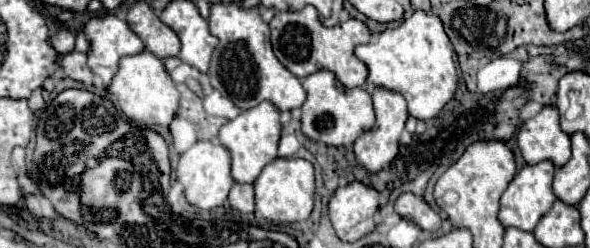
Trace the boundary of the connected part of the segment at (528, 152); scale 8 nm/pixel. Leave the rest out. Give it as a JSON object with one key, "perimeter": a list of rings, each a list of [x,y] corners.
{"perimeter":[[[544,107],[536,117],[524,121],[518,147],[528,165],[548,159],[556,169],[570,159],[570,137],[558,125],[558,111]]]}

